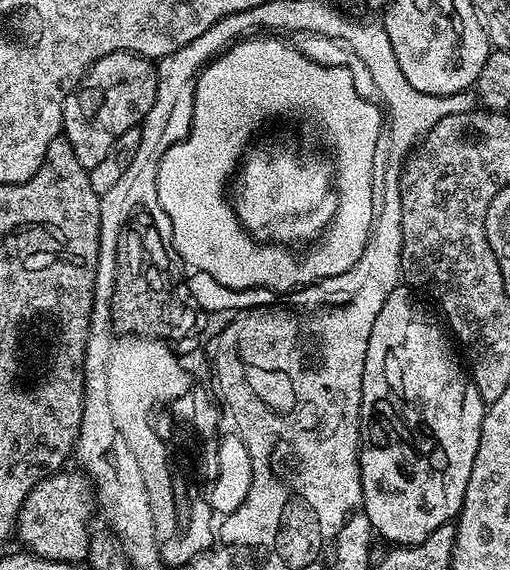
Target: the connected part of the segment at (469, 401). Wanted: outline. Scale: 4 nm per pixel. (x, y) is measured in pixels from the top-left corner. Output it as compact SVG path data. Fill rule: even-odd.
M401 285L394 289L394 293L390 293L390 297L386 297L386 302L382 304L382 309L378 313L376 320L374 320L374 329L370 329L370 345L366 345L366 365L362 373L362 405L360 406L360 480L362 481L362 489L364 490L364 508L366 509L366 517L370 521L373 532L375 532L379 538L381 535L382 538L389 539L389 544L392 545L411 545L426 541L430 537L430 533L434 533L434 529L438 529L443 523L453 522L453 520L459 516L460 506L464 503L466 481L470 481L470 469L474 469L474 457L478 453L478 445L480 444L480 426L484 420L484 412L486 410L486 404L478 393L475 383L472 382L469 372L462 366L461 356L458 354L457 348L454 346L453 340L450 338L441 316L437 314L431 306L428 306L429 308L423 307L423 305L416 300L416 295L417 292L413 290L413 288L407 285Z

